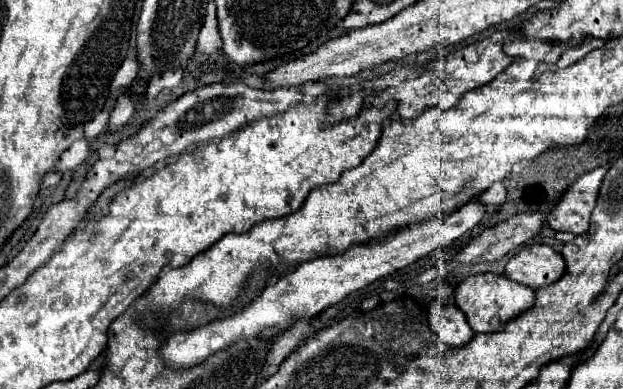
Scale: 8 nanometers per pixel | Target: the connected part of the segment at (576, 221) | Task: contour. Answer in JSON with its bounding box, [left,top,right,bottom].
[547,168,607,236]

